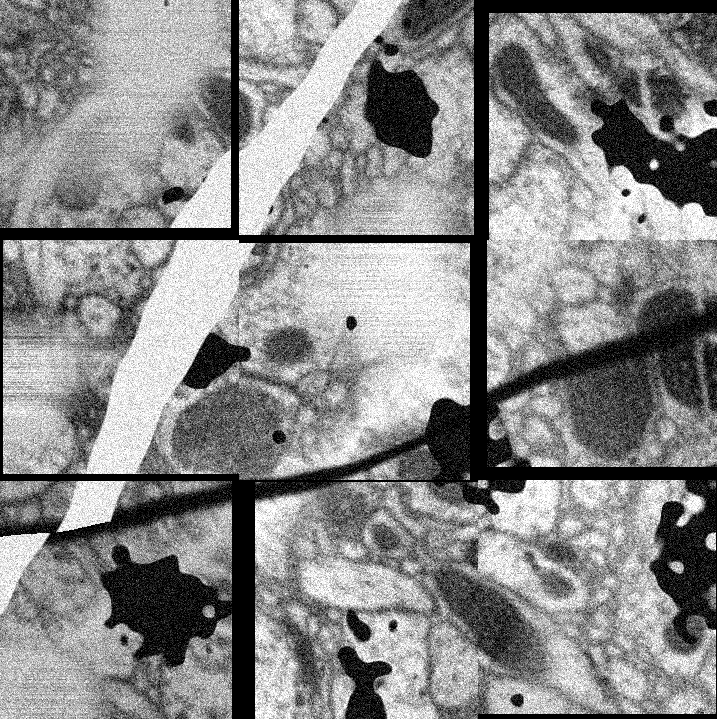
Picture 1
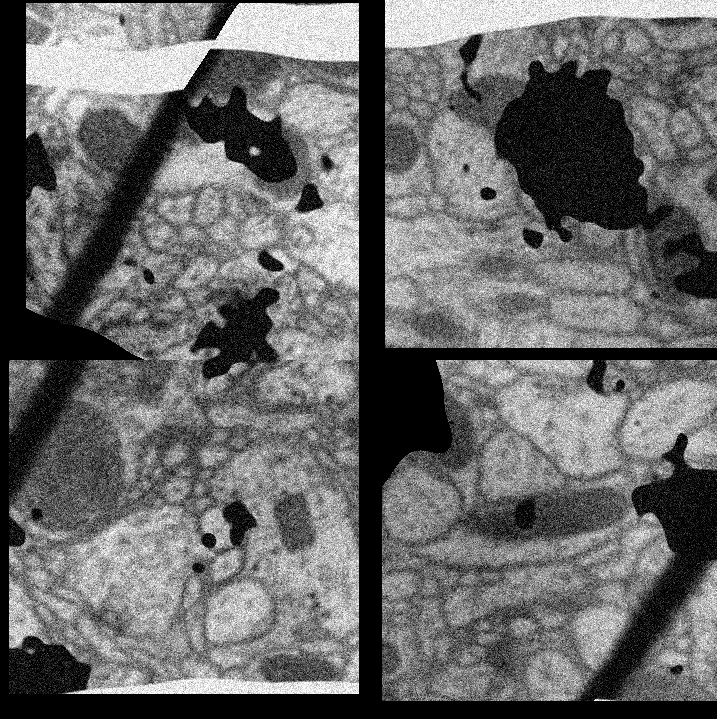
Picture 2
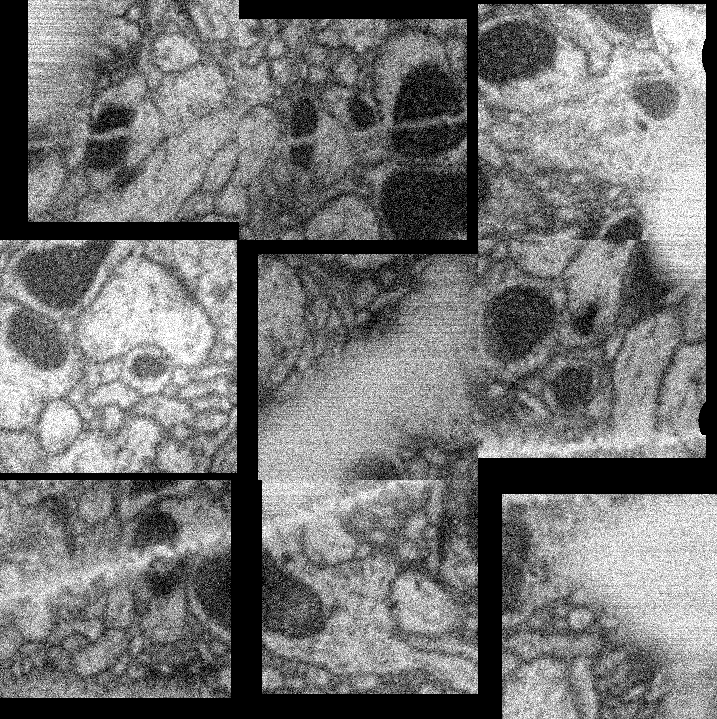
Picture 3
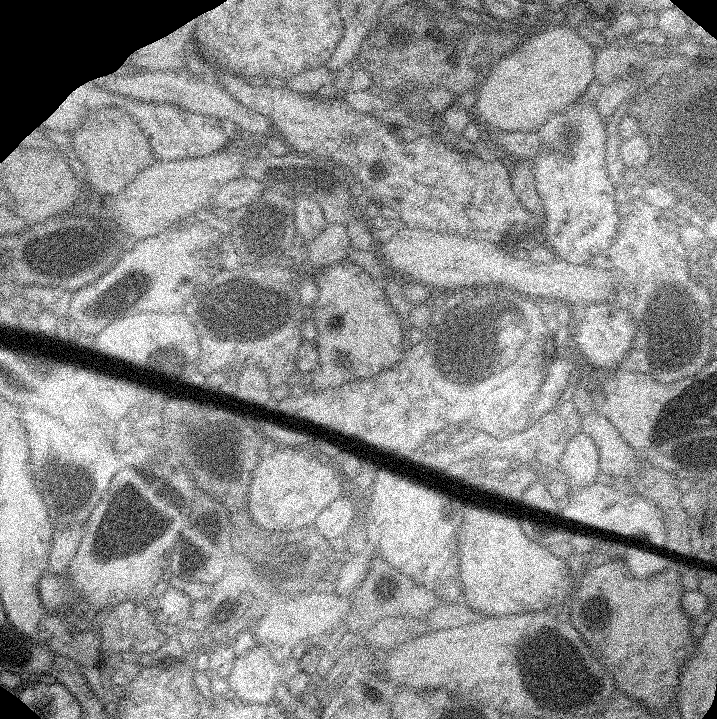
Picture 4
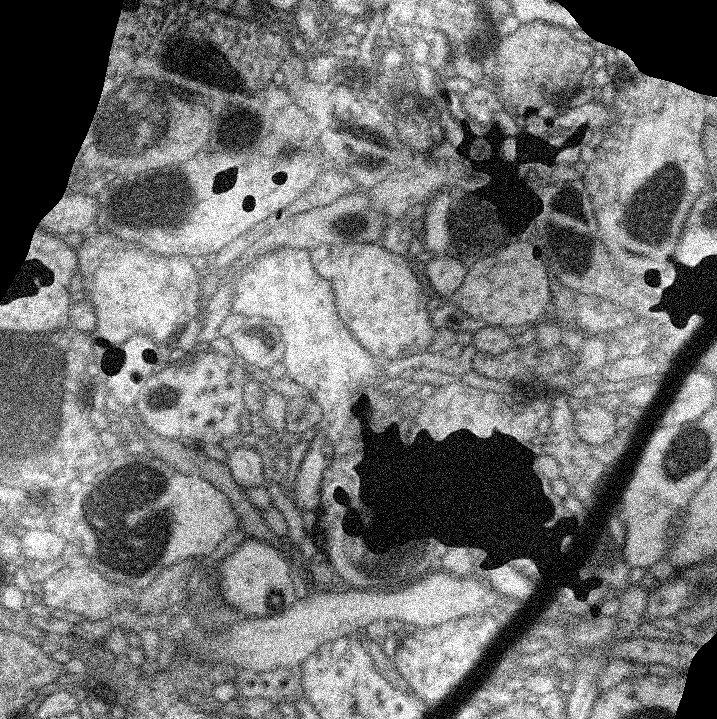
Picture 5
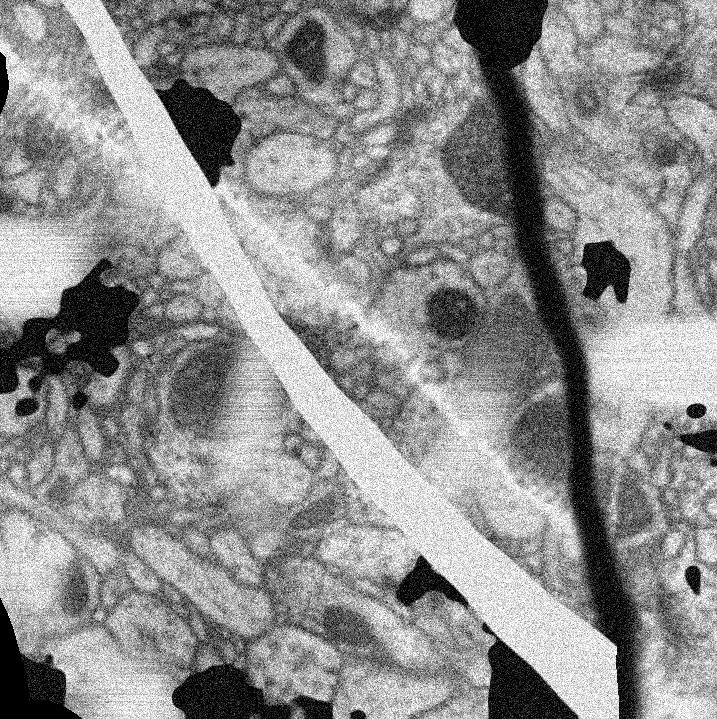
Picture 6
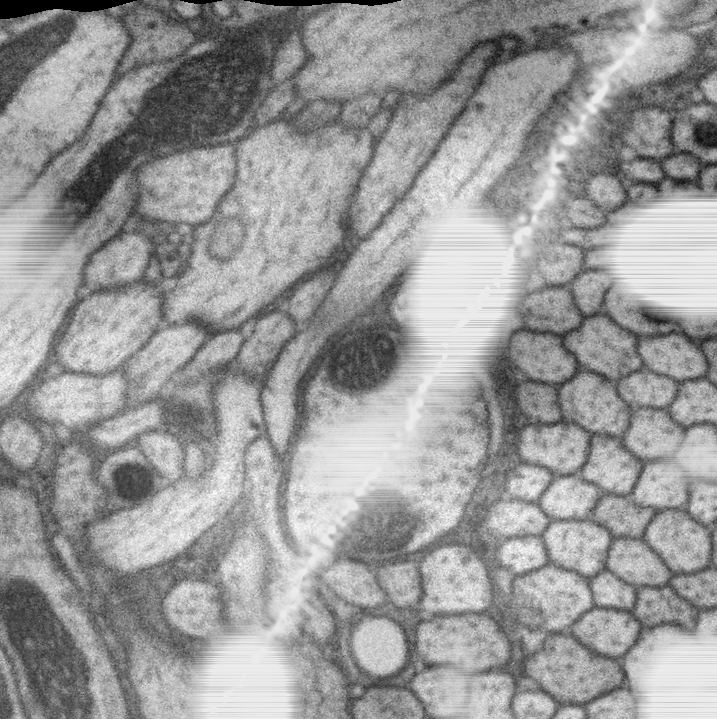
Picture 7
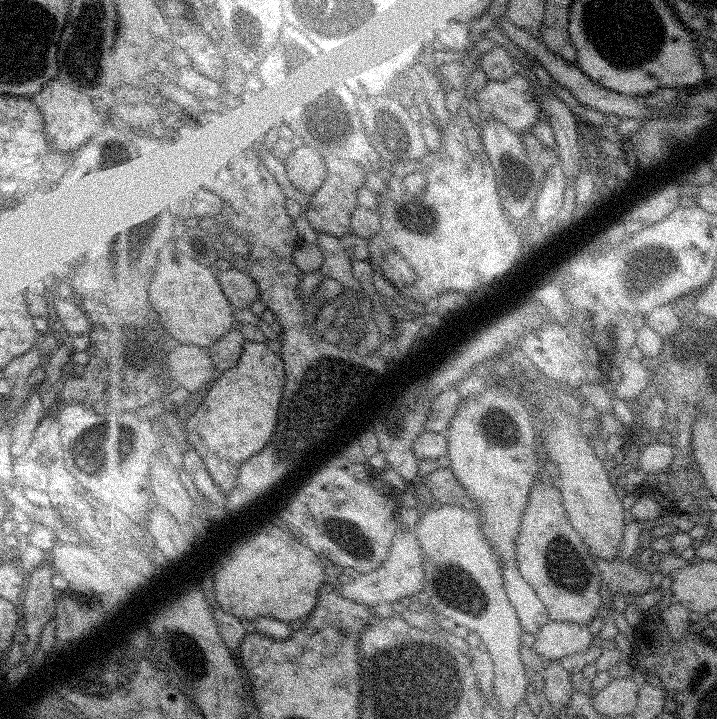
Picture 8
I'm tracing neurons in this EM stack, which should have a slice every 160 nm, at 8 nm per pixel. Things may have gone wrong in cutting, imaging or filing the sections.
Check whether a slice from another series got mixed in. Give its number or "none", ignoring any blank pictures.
7

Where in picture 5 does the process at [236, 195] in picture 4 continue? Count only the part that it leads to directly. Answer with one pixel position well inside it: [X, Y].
[671, 465]

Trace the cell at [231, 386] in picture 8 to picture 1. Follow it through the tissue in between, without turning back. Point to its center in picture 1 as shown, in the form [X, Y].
[502, 239]

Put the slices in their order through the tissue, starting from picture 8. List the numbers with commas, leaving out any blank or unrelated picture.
8, 5, 4, 3, 1, 2, 6

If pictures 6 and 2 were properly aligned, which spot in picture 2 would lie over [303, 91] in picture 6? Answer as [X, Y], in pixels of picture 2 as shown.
[284, 658]

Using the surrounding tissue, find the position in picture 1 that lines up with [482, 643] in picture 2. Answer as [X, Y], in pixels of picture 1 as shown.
[602, 566]

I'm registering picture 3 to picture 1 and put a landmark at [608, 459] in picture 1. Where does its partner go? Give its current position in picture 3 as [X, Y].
[505, 201]

